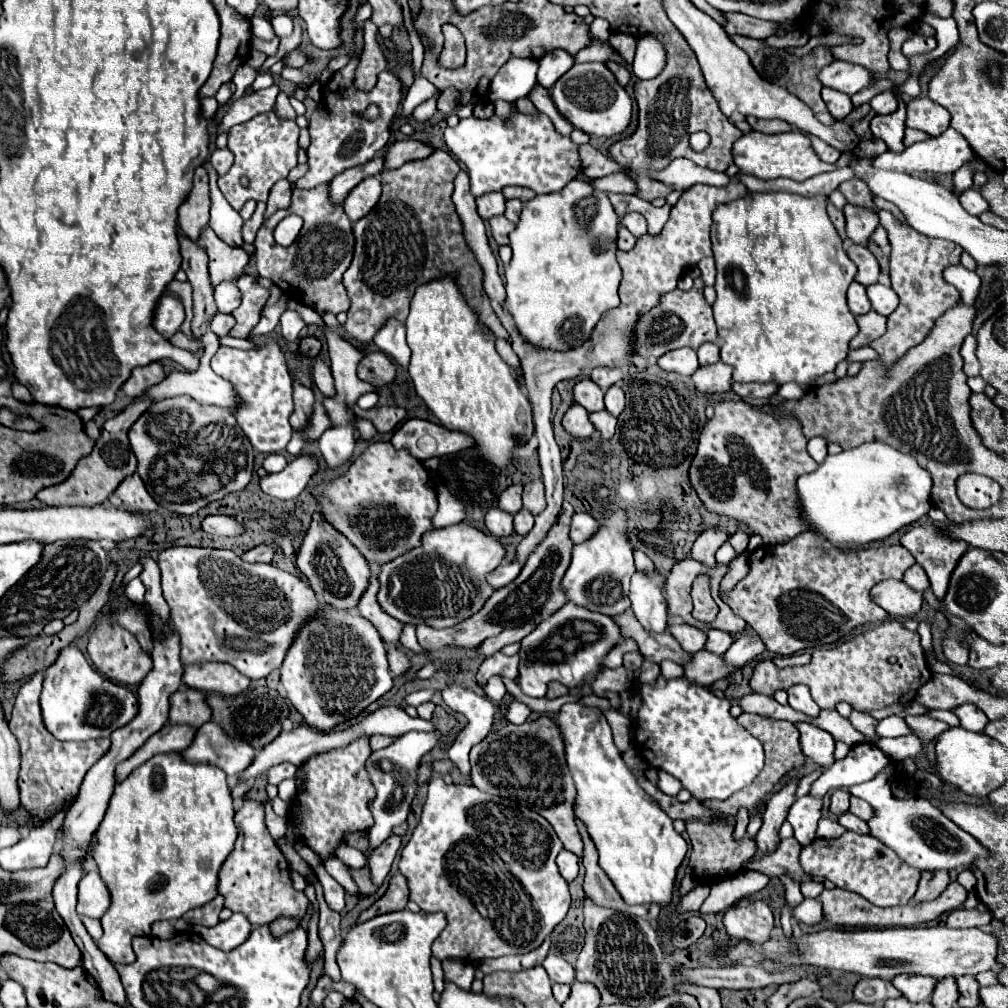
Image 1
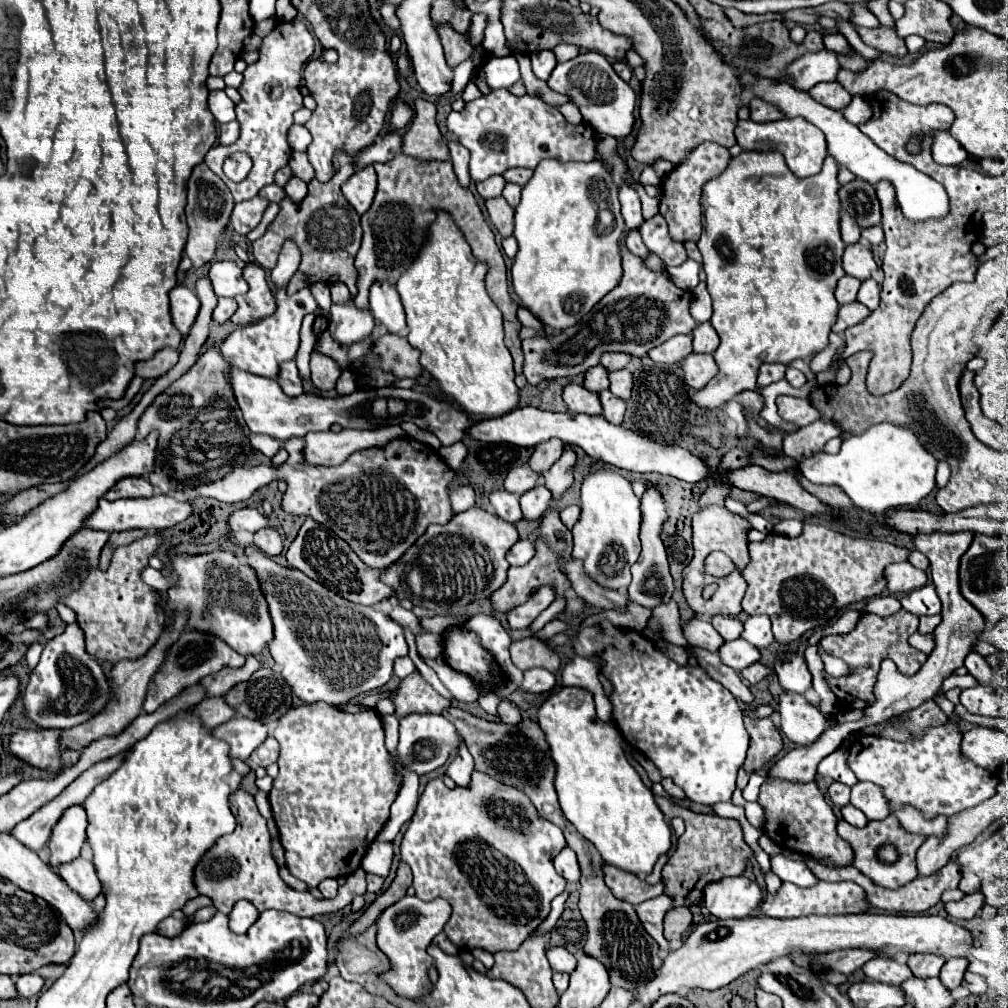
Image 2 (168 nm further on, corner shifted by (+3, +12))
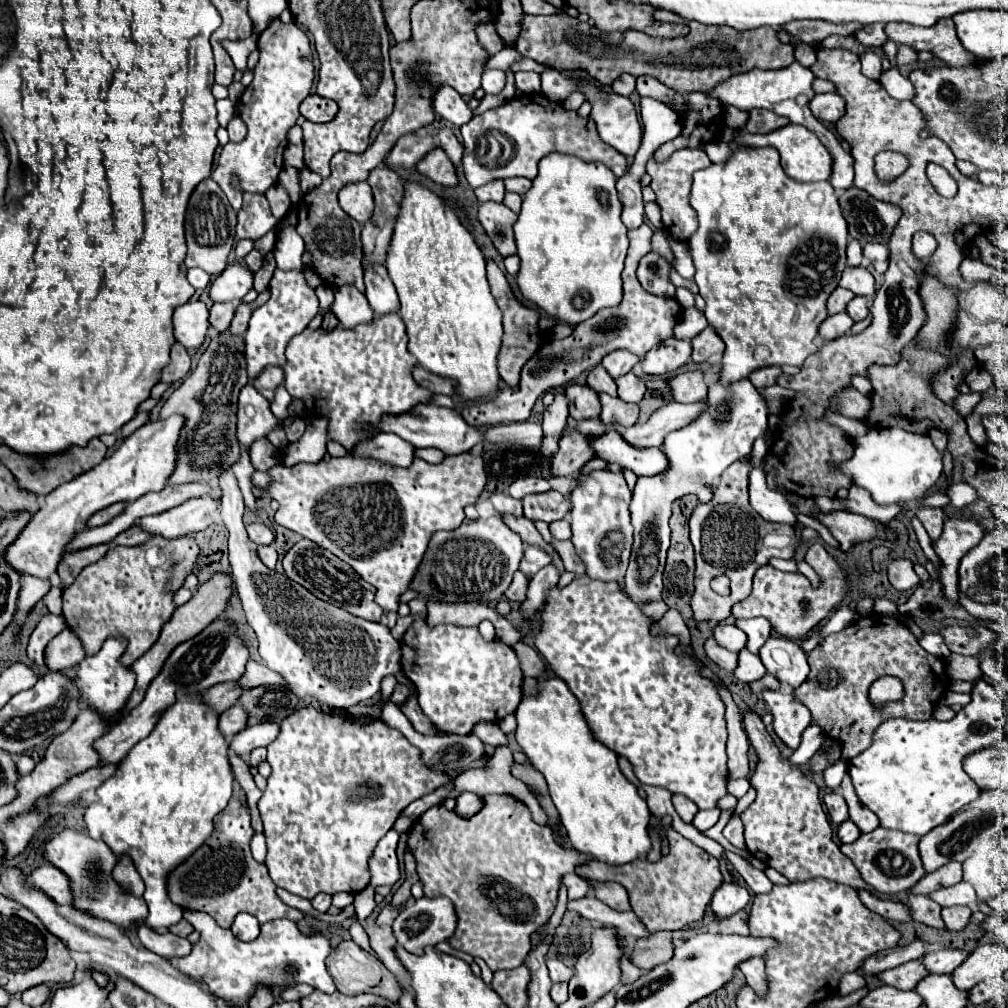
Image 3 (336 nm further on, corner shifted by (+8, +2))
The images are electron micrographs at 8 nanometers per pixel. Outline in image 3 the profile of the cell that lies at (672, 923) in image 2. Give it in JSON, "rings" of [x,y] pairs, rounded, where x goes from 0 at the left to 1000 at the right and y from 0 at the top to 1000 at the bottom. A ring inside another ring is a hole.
{"rings":[[[662,923],[662,925],[650,925],[642,931],[632,933],[626,952],[638,958],[638,962],[646,962],[652,956],[666,952],[666,946],[668,946],[668,925]]]}

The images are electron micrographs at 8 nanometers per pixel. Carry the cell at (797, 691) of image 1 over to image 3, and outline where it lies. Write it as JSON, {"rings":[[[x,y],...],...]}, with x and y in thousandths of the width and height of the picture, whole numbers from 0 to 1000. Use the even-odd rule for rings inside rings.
{"rings":[[[765,631],[753,645],[753,651],[761,667],[787,685],[793,683],[803,669],[801,651],[789,635]]]}

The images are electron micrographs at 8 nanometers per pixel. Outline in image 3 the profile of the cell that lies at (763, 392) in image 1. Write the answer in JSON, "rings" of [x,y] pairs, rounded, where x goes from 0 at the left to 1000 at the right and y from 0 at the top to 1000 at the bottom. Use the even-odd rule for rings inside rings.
{"rings":[[[761,363],[761,365],[757,365],[757,367],[749,367],[749,369],[745,369],[745,381],[751,385],[751,387],[757,387],[757,385],[761,385],[761,383],[769,383],[771,381],[771,373],[775,371],[775,365],[771,365],[771,363]]]}

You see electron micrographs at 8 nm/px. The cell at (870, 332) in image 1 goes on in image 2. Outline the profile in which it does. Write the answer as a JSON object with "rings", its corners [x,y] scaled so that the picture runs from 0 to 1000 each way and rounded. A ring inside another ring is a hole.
{"rings":[[[845,300],[845,302],[833,304],[831,306],[831,315],[829,315],[827,323],[825,323],[825,329],[835,331],[839,325],[855,319],[861,312],[863,312],[863,308],[857,302],[853,302],[853,300]]]}

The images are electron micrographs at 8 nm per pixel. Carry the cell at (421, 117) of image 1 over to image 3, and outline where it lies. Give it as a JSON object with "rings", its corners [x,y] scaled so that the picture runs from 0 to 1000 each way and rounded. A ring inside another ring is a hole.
{"rings":[[[434,85],[432,93],[428,97],[428,105],[430,105],[432,113],[436,113],[438,117],[445,119],[451,125],[457,125],[459,121],[465,121],[467,115],[469,115],[463,101],[447,85]]]}

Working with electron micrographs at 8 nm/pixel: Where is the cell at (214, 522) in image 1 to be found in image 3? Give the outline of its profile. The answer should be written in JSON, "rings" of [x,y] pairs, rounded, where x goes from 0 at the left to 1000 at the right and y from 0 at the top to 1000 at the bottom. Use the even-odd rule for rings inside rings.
{"rings":[[[247,520],[245,530],[253,540],[269,540],[273,536],[271,528],[263,520]]]}

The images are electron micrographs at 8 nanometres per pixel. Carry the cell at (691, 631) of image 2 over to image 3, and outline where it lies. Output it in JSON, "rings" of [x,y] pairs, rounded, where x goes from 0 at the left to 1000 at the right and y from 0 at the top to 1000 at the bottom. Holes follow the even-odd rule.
{"rings":[[[701,633],[701,637],[699,637],[699,649],[701,649],[711,661],[715,661],[715,663],[719,663],[719,665],[723,665],[723,667],[729,663],[731,649],[715,643],[707,633]]]}

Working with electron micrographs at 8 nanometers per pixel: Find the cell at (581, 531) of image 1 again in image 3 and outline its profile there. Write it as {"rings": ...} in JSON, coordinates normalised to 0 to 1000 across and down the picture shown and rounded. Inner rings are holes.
{"rings":[[[553,516],[545,520],[545,526],[549,530],[549,534],[553,536],[564,536],[566,534],[566,520],[563,516]]]}

